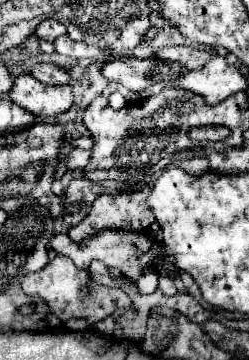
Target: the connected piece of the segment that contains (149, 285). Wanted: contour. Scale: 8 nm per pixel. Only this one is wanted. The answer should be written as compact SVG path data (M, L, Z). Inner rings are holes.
M145 271L145 275L141 275L133 283L137 285L139 293L153 293L157 289L157 281L159 281L159 275L155 271Z

